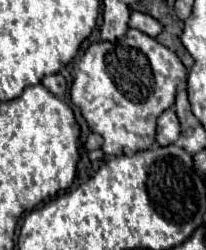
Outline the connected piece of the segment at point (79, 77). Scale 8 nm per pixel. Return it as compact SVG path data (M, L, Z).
M130 28L120 42L94 42L86 48L84 56L74 64L74 84L72 84L72 102L82 110L92 132L104 138L106 154L120 154L124 150L142 152L154 146L156 118L174 106L176 86L188 76L184 64L178 56L166 46L158 44L148 34Z

